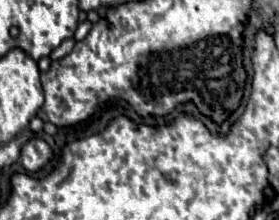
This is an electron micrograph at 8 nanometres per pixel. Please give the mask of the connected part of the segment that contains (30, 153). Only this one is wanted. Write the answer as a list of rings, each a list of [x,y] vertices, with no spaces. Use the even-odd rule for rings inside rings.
[[[30,137],[20,149],[20,161],[26,167],[26,171],[38,171],[44,163],[50,161],[50,157],[52,157],[50,145],[38,137]]]

